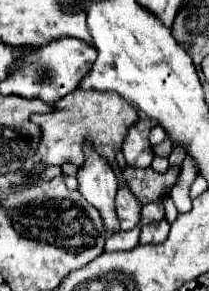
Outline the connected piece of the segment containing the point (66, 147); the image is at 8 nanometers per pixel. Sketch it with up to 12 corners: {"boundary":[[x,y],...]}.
{"boundary":[[75,90],[41,126],[39,160],[83,164],[85,146],[115,176],[137,108],[117,92]]}

